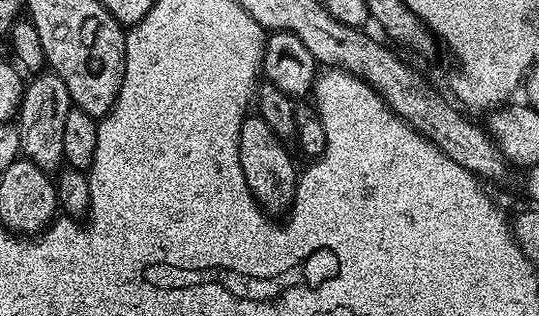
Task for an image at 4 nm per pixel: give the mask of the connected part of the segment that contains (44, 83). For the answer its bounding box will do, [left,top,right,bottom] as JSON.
[18,71,73,174]

